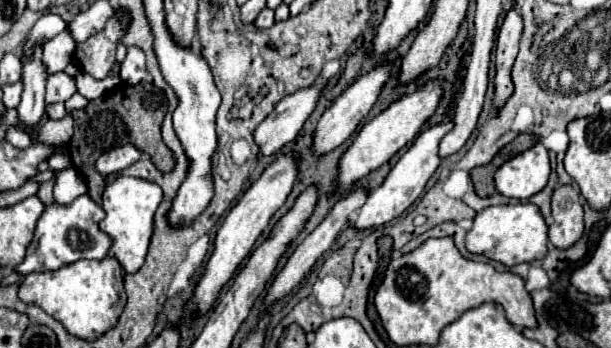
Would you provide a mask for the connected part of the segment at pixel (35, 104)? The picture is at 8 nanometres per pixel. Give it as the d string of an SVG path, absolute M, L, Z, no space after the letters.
M35 44L33 54L23 54L23 94L17 106L19 118L27 128L35 128L39 118L45 114L45 82L47 66L43 62L43 46Z

